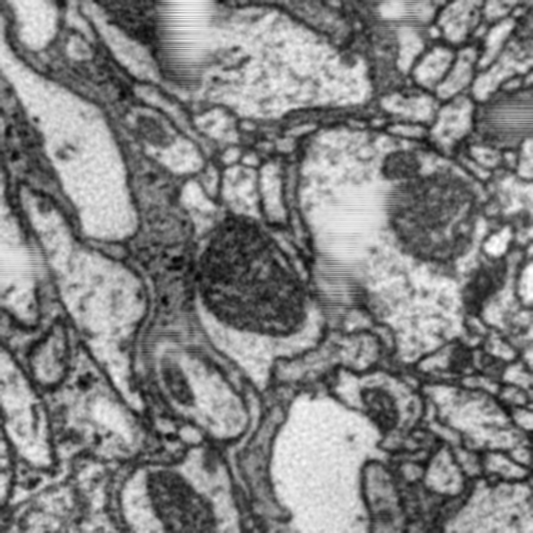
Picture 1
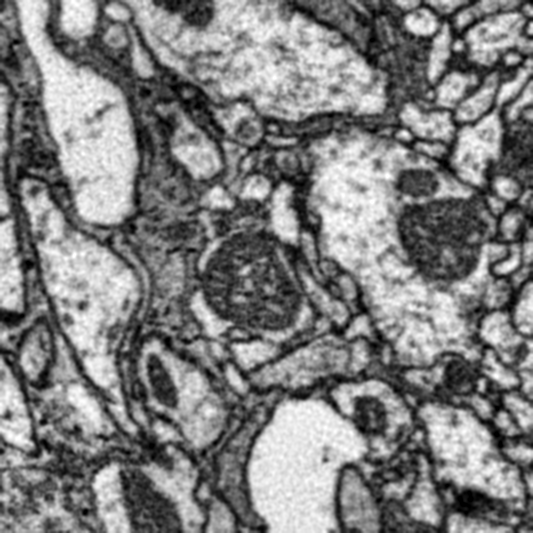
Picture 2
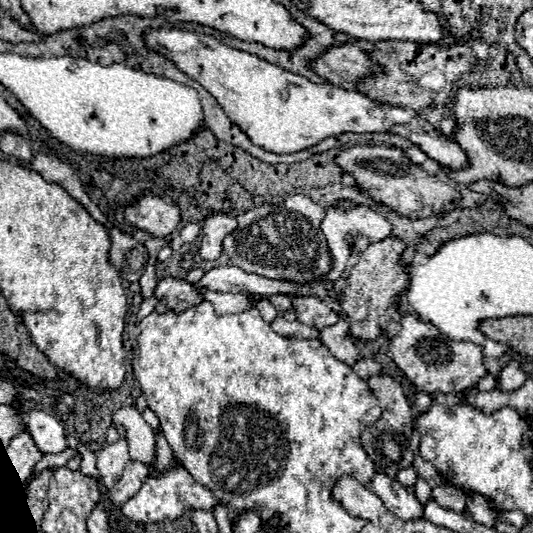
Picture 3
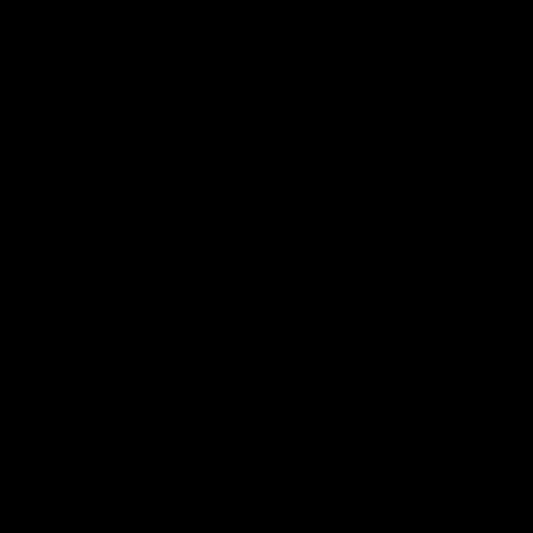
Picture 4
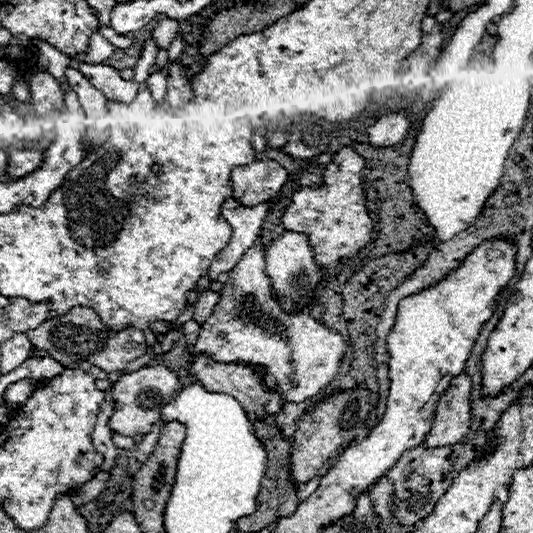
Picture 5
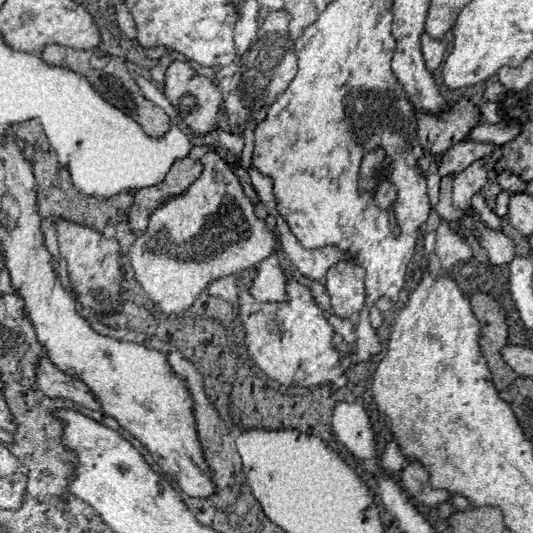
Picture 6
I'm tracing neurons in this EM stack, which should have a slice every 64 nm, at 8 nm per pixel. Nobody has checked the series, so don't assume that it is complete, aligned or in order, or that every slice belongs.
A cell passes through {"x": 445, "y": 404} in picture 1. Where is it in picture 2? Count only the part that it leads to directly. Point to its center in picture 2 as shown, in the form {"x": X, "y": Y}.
{"x": 466, "y": 457}

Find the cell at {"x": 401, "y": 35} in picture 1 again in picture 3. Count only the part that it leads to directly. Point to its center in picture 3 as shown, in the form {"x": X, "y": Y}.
{"x": 49, "y": 460}

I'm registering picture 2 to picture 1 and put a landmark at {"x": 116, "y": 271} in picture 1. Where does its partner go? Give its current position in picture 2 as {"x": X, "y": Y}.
{"x": 110, "y": 260}

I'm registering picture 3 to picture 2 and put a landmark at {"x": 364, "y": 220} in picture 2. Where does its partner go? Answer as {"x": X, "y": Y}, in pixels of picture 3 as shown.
{"x": 225, "y": 357}

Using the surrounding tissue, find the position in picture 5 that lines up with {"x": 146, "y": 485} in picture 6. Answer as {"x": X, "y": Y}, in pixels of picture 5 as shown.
{"x": 523, "y": 314}

